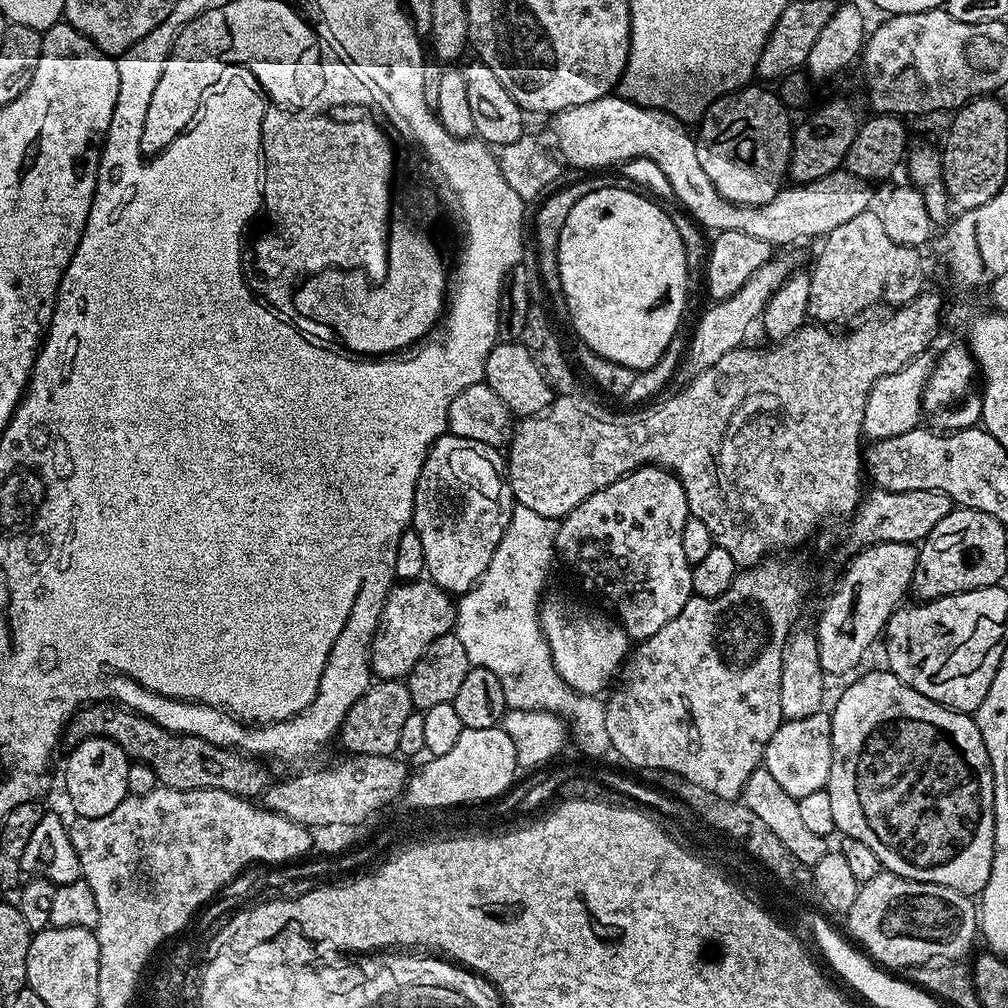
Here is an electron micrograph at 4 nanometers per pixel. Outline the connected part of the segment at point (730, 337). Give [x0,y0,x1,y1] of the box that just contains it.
[686,259,786,373]

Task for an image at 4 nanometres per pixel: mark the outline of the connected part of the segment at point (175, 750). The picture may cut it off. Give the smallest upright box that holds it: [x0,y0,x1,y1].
[62,702,270,798]

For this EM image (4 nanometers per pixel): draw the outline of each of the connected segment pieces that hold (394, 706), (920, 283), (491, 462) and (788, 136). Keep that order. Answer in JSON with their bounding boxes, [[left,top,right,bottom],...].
[[338,679,413,756],[808,210,925,326],[411,434,514,594],[695,86,792,204]]

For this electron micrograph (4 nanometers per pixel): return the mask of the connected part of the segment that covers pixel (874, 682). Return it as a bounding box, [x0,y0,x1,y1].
[827,672,994,897]

